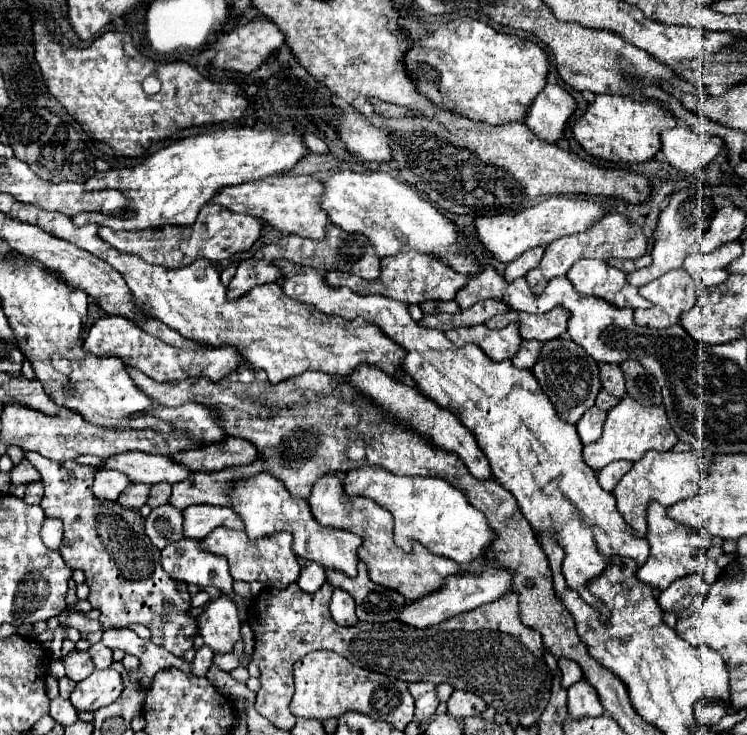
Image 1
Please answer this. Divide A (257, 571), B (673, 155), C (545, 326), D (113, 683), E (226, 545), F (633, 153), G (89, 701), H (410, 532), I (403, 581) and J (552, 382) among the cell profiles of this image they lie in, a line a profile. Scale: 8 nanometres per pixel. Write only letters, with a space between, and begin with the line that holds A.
A E
B
C
D G
F
H
I
J

